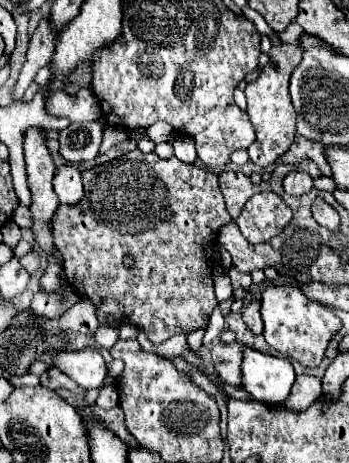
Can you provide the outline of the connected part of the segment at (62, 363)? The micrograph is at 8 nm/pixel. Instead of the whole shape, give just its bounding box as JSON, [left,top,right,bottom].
[54,348,106,390]

